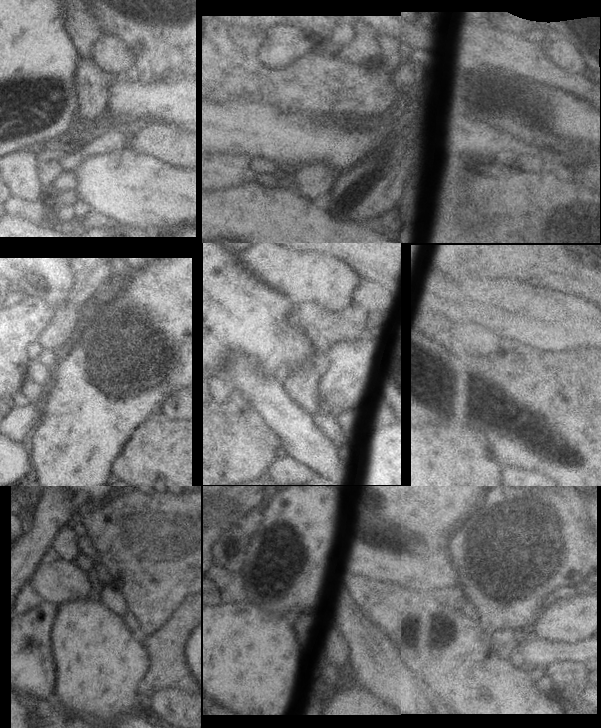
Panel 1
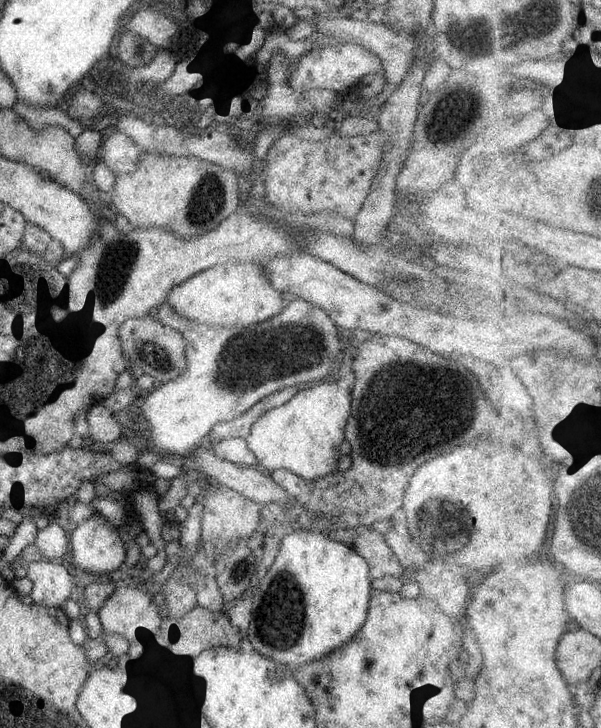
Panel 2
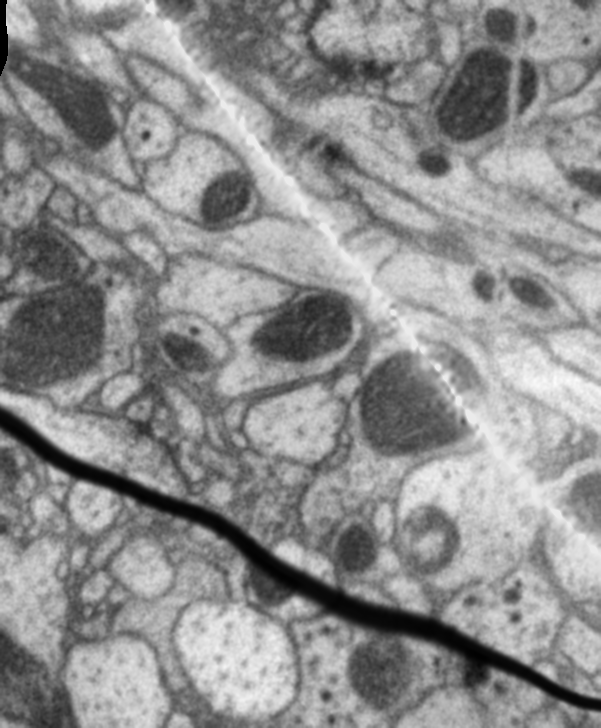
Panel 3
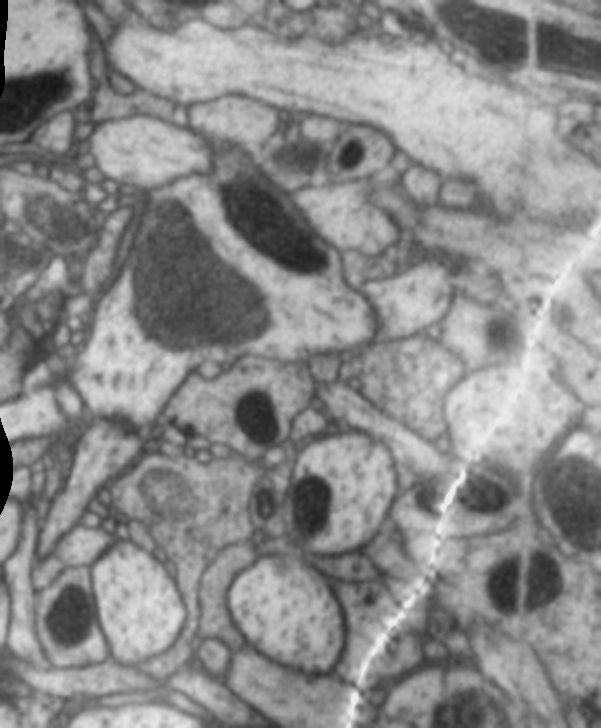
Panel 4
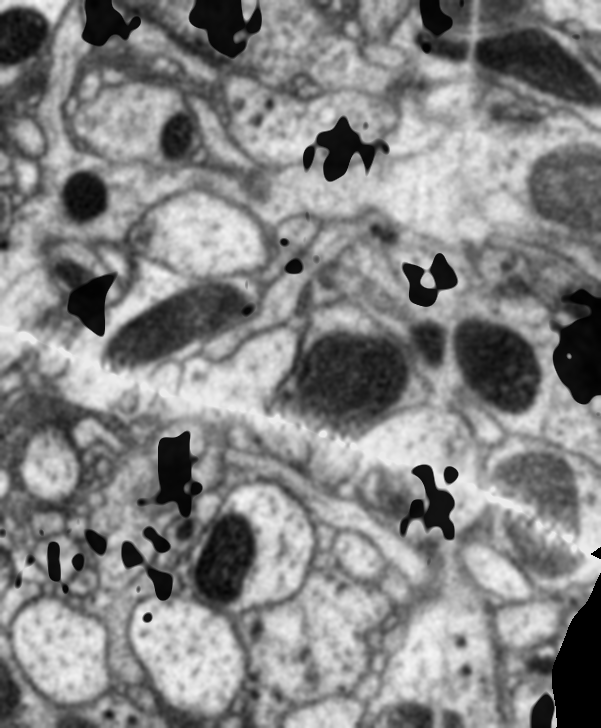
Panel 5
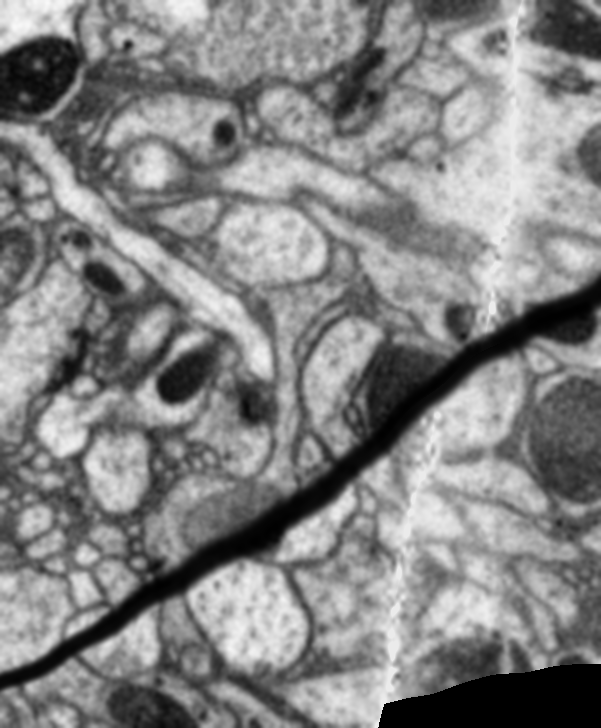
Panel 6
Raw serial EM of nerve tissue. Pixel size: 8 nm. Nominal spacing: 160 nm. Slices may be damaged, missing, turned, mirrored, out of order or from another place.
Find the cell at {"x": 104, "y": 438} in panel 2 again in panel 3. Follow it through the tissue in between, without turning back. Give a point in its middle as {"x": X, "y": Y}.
{"x": 123, "y": 388}

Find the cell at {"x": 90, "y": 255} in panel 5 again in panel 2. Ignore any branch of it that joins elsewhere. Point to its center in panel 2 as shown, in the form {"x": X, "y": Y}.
{"x": 159, "y": 350}

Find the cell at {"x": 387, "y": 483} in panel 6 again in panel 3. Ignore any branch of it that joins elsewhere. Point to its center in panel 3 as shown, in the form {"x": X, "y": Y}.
{"x": 302, "y": 424}

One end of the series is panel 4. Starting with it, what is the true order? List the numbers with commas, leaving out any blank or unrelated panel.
4, 1, 6, 5, 2, 3

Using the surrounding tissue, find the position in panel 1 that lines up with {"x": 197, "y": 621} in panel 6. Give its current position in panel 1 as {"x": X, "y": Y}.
{"x": 183, "y": 687}

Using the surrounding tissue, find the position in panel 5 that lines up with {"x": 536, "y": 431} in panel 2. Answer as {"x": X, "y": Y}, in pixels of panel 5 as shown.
{"x": 476, "y": 407}

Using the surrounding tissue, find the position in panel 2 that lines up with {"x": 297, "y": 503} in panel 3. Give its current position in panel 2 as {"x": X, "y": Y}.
{"x": 309, "y": 509}

